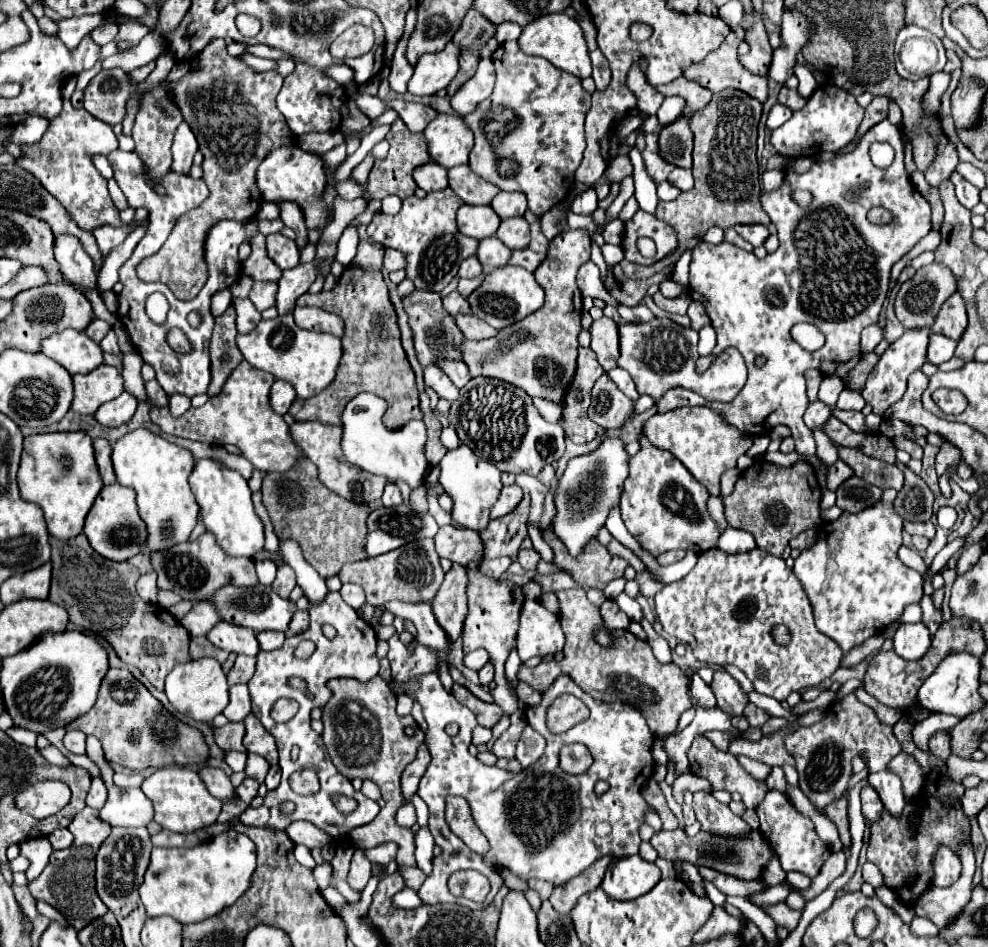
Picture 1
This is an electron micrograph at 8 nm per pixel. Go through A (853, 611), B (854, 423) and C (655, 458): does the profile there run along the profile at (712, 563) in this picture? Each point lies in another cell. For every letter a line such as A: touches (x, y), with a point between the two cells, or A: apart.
A: touches (813, 613)
B: apart
C: touches (708, 550)

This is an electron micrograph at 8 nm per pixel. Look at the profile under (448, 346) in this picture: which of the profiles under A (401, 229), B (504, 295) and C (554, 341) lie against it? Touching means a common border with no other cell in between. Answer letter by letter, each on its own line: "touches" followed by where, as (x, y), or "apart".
A: touches (427, 290)
B: apart
C: touches (460, 350)

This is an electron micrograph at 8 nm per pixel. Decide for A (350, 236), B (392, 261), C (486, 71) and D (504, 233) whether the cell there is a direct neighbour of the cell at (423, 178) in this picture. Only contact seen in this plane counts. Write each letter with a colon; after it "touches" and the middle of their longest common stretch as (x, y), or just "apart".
A: apart
B: apart
C: apart
D: apart

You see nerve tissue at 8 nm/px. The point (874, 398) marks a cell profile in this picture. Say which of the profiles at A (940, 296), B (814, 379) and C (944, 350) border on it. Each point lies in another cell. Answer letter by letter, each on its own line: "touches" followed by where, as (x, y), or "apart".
A: touches (917, 327)
B: apart
C: touches (927, 346)

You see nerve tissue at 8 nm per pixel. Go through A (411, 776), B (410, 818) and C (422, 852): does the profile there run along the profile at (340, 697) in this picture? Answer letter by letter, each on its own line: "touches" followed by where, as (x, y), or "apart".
A: touches (403, 771)
B: touches (396, 820)
C: touches (414, 850)

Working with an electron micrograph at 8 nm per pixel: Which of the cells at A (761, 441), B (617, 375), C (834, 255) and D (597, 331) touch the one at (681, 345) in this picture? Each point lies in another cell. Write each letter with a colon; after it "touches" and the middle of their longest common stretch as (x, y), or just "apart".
A: apart
B: touches (631, 378)
C: touches (672, 388)
D: touches (618, 344)

